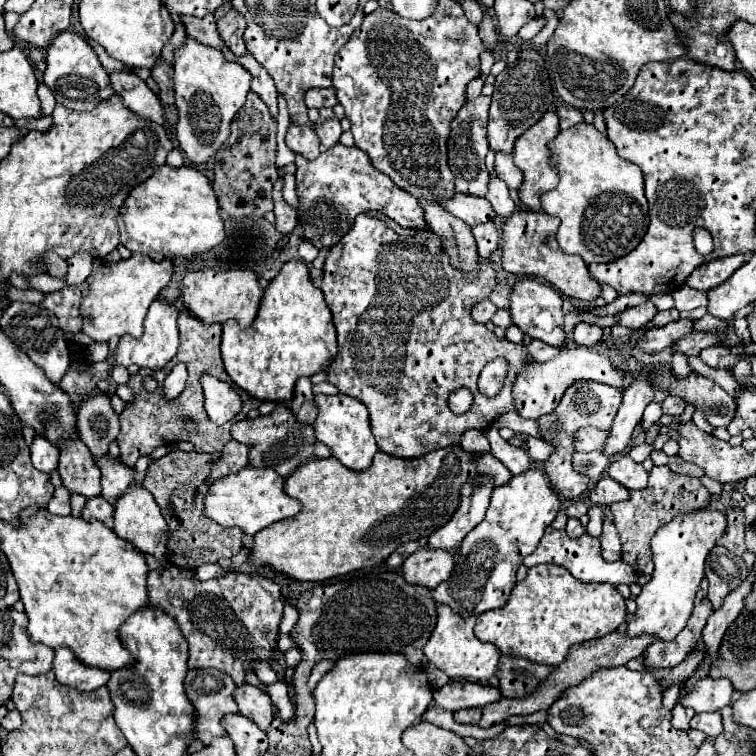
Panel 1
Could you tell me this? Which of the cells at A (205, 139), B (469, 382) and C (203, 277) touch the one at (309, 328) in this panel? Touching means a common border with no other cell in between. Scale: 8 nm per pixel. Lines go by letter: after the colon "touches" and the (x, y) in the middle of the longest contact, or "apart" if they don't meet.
A: apart
B: touches (334, 327)
C: touches (252, 320)

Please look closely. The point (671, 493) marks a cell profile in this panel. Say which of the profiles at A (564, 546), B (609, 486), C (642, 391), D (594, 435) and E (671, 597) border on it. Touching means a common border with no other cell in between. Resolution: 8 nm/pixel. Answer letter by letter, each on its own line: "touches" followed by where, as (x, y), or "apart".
A: touches (630, 566)
B: touches (622, 500)
C: apart
D: apart
E: touches (660, 528)

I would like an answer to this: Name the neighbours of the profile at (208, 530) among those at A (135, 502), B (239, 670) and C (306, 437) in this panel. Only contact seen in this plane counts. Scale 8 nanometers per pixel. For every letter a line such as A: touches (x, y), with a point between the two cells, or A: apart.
A: touches (162, 517)
B: touches (179, 567)
C: touches (244, 445)

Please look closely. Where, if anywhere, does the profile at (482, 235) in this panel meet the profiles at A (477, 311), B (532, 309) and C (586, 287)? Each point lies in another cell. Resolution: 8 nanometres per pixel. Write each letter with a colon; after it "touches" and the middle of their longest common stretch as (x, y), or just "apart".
A: apart
B: apart
C: touches (500, 241)

